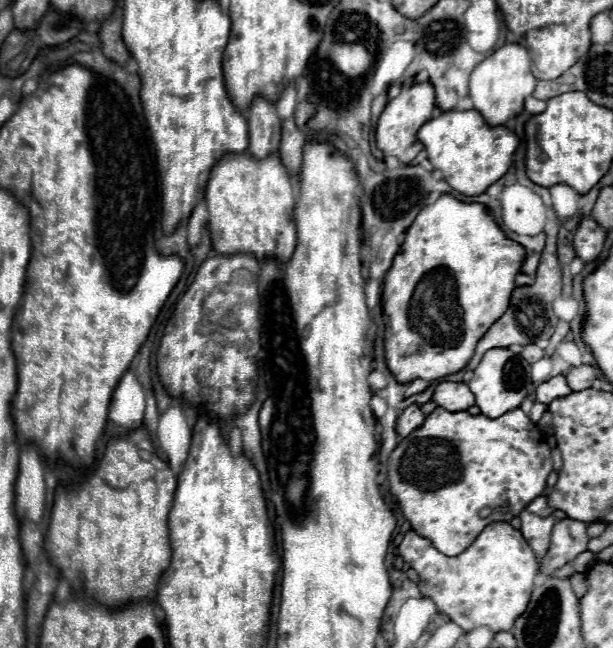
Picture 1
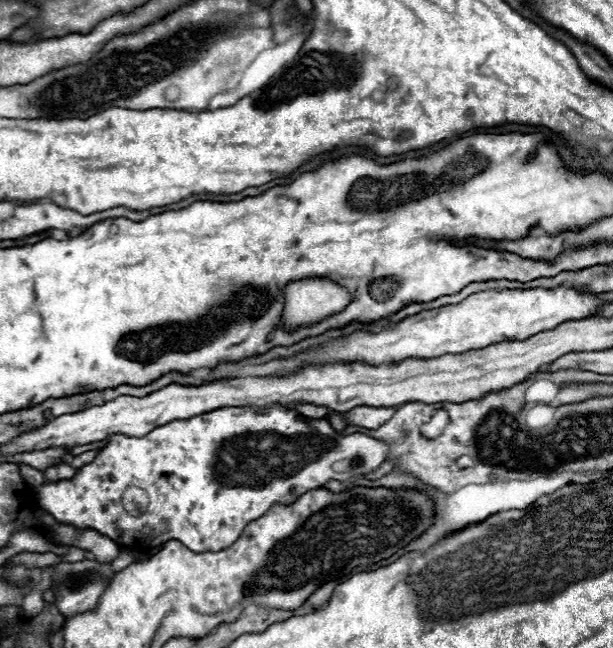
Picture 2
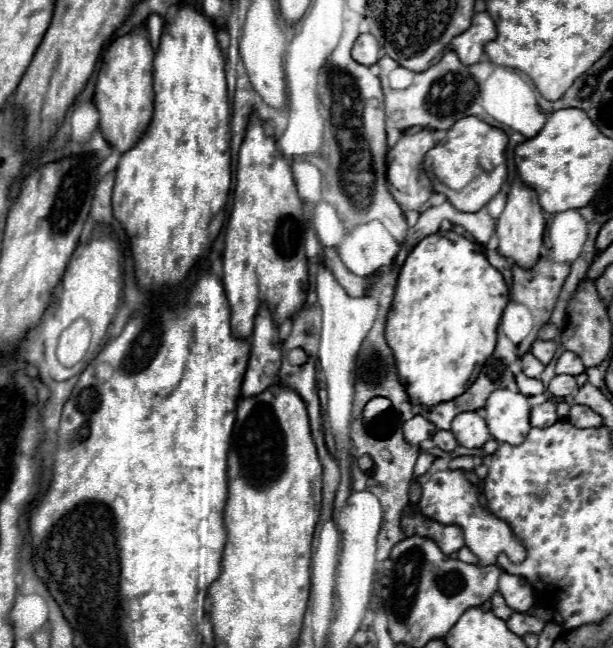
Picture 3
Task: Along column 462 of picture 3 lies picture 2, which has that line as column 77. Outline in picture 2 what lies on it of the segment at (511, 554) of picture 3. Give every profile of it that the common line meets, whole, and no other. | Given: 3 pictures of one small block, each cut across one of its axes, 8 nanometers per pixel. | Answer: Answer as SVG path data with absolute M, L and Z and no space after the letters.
M248 406L220 408L186 420L172 420L142 438L112 434L92 464L78 470L72 480L38 486L36 500L60 524L70 524L78 532L86 528L96 530L132 550L150 550L168 540L180 540L192 552L218 552L234 544L244 526L264 516L272 504L292 504L298 496L322 488L328 480L344 482L358 474L370 474L386 456L388 444L382 440L360 432L340 434L328 420L304 418L282 406L266 412L256 412Z

